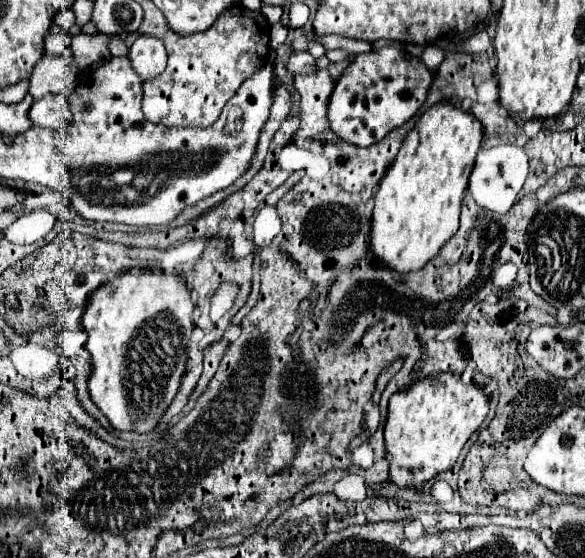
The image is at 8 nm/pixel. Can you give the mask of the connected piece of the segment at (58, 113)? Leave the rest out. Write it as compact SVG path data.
M64 92L46 94L40 100L34 100L30 108L30 120L38 126L60 130L72 122L72 110L68 96Z

